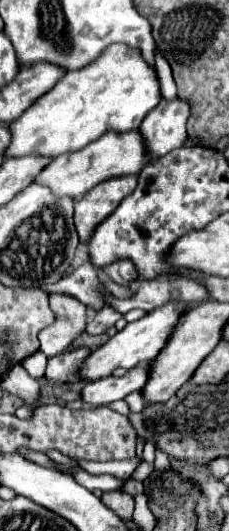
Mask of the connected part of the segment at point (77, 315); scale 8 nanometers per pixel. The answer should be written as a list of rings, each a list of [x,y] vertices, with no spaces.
[[[49,295],[51,309],[55,311],[55,323],[39,333],[41,351],[47,357],[65,353],[73,341],[85,331],[87,307],[69,295]]]

